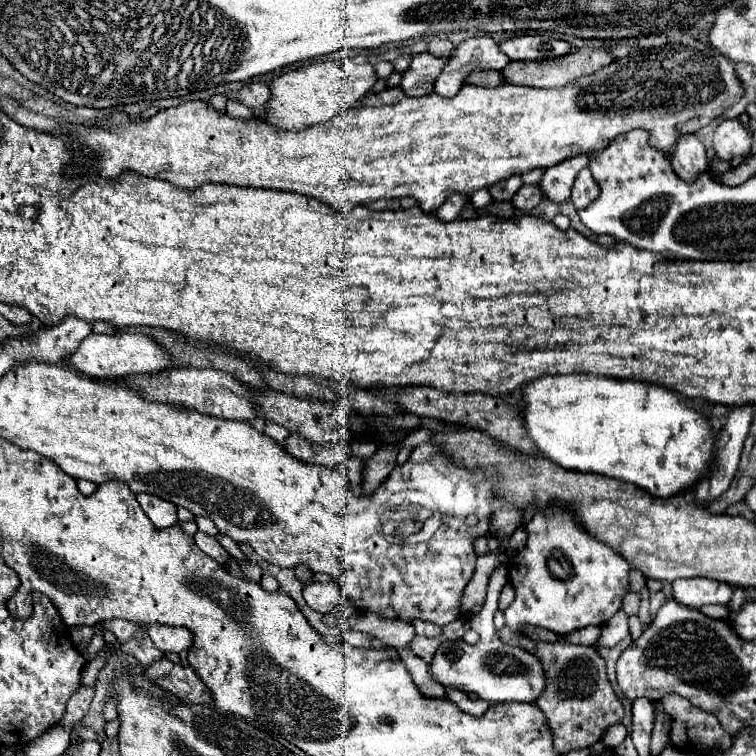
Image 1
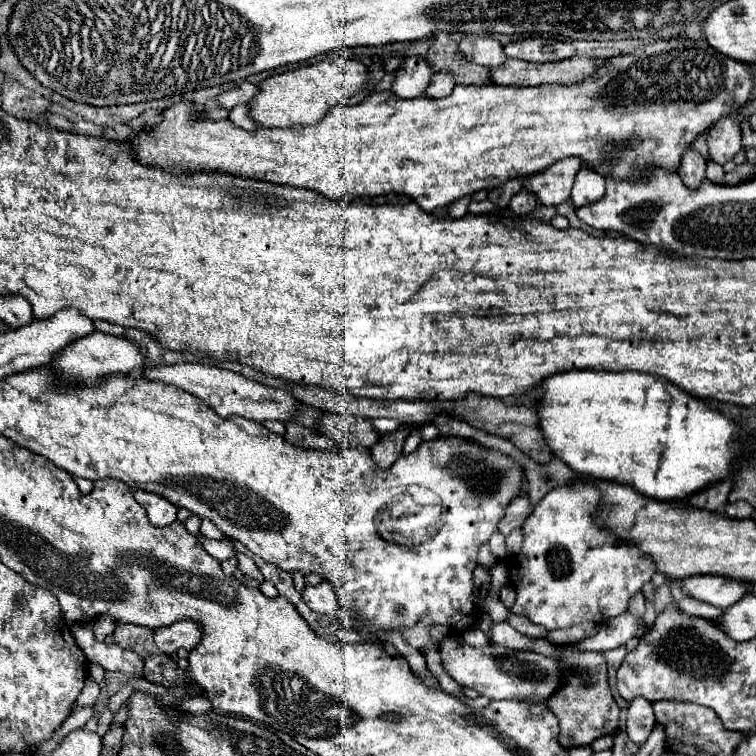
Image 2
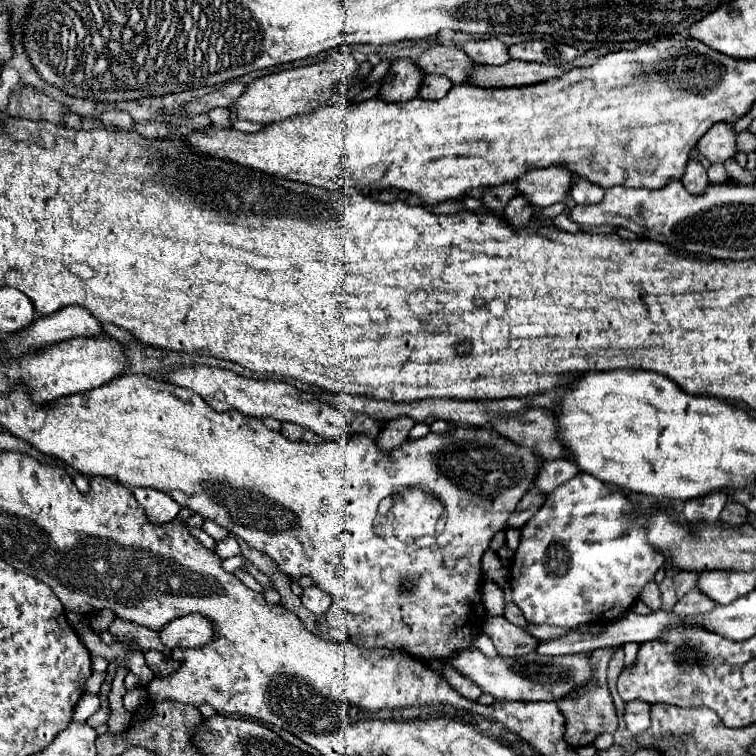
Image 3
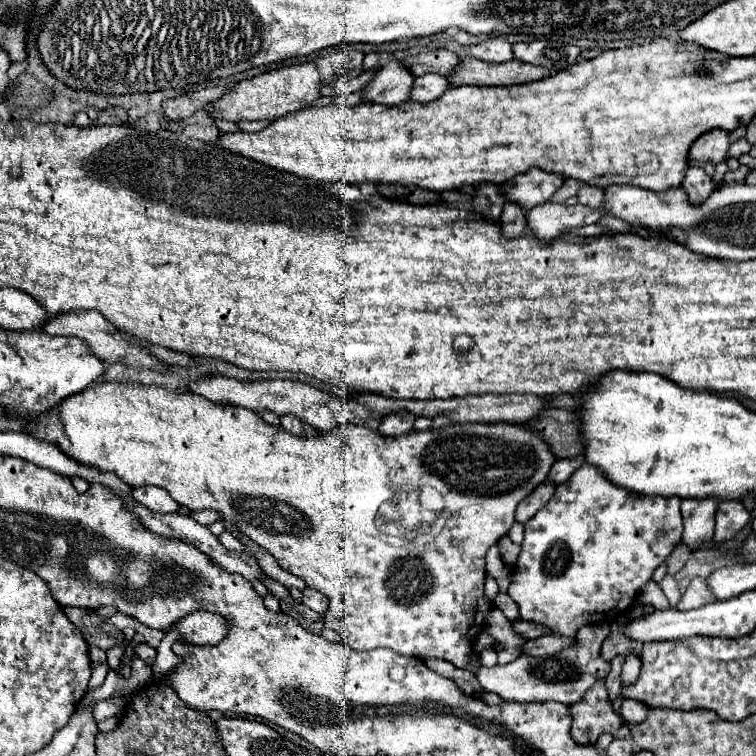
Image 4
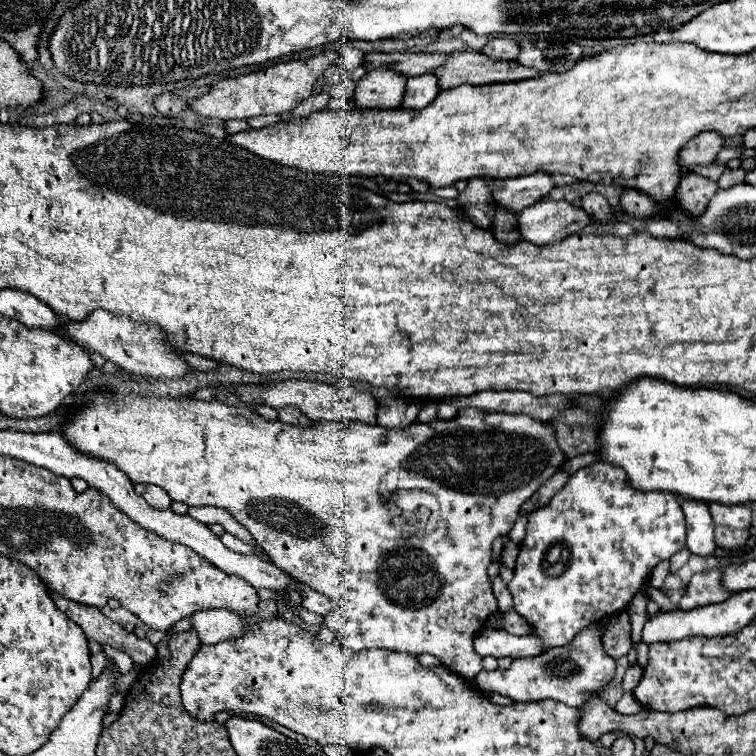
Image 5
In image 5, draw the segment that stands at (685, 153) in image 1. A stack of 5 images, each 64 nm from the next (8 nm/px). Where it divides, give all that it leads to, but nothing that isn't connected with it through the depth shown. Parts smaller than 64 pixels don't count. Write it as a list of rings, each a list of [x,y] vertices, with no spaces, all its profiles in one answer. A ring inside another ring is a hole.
[[[688,172],[682,180],[680,186],[676,190],[676,198],[680,202],[680,206],[686,210],[686,214],[690,216],[700,216],[708,204],[708,200],[716,194],[718,184],[696,174],[696,172]]]

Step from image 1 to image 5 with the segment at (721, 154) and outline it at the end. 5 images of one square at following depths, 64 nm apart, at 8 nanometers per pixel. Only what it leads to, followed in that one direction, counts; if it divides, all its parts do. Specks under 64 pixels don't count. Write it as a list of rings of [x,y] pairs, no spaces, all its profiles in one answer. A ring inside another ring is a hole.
[[[702,132],[700,136],[692,138],[680,152],[680,164],[690,166],[708,166],[716,162],[718,152],[724,148],[724,138],[718,132]]]

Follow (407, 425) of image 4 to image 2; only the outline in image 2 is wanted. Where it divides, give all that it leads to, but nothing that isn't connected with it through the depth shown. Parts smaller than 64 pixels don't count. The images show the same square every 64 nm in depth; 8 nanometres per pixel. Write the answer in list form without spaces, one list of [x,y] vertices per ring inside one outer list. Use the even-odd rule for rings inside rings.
[[[400,430],[400,432],[386,436],[374,444],[370,454],[372,454],[372,460],[376,462],[378,470],[388,470],[394,464],[392,460],[396,460],[400,456],[406,436],[408,436],[408,430]]]

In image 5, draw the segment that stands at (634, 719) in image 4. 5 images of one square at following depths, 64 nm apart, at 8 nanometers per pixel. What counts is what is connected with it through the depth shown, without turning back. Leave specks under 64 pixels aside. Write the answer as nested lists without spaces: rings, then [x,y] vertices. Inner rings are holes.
[[[624,694],[624,696],[622,696],[622,700],[616,704],[616,712],[626,714],[626,716],[638,714],[640,710],[642,710],[642,704],[640,704],[632,694]]]

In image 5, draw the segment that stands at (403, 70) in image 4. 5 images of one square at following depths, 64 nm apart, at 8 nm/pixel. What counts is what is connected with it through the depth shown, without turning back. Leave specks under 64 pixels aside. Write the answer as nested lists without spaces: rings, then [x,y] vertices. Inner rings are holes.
[[[388,66],[370,70],[356,86],[356,108],[398,108],[408,78]]]

